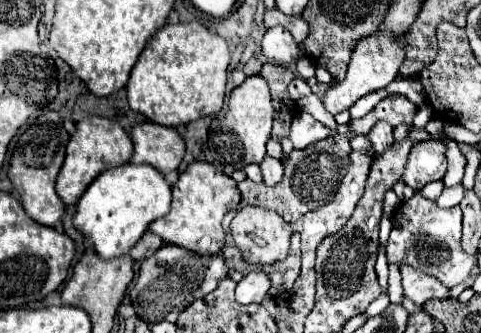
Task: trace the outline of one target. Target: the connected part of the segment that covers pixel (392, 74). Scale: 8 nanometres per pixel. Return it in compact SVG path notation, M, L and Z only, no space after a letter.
M370 35L368 39L362 39L352 51L346 79L332 83L324 93L324 99L322 99L324 109L330 115L348 111L360 97L374 93L378 89L384 89L388 83L392 83L398 75L400 63L402 63L402 51L398 51L398 39L382 39L382 35Z

